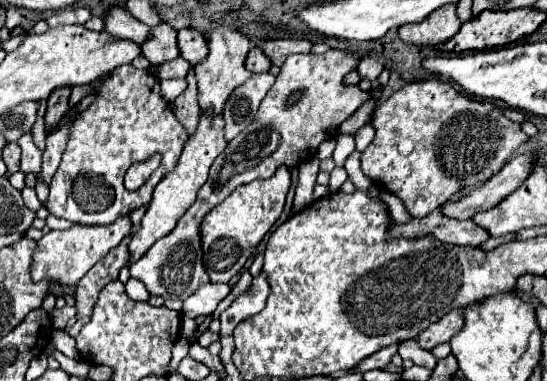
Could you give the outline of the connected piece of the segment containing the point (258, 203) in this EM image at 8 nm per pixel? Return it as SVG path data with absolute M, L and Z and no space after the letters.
M279 167L273 177L265 181L251 181L237 187L221 205L213 207L203 219L203 265L211 283L229 283L255 255L257 245L283 213L285 197L291 185L287 167Z

